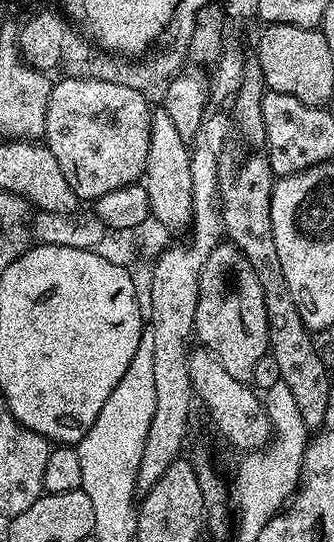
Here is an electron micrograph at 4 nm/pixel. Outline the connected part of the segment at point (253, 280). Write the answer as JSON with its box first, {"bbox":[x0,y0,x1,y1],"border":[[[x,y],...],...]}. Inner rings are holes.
{"bbox":[193,240,269,383],"border":[[[222,240],[207,256],[207,264],[203,264],[203,272],[199,276],[199,300],[195,304],[195,320],[193,333],[196,341],[204,349],[213,350],[219,356],[219,364],[235,380],[252,383],[255,364],[264,354],[269,353],[269,325],[267,324],[267,304],[263,300],[263,286],[259,276],[255,276],[255,268],[243,256],[243,252],[232,242]]]}

